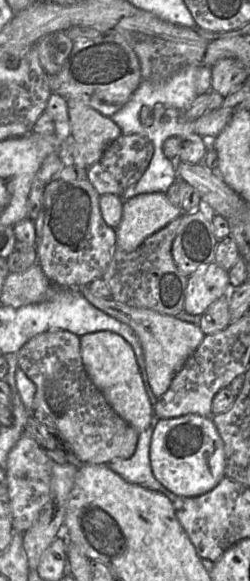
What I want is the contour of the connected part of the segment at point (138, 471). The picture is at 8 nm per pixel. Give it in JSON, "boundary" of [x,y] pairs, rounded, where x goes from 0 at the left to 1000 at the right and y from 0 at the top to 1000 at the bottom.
{"boundary":[[[628,721],[600,735],[556,747],[540,780],[516,790],[460,790],[424,800],[500,828],[628,845],[692,864],[708,852],[668,843],[612,818],[600,799],[600,764]]]}

